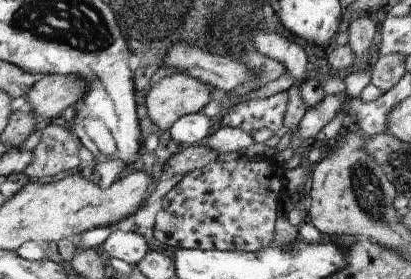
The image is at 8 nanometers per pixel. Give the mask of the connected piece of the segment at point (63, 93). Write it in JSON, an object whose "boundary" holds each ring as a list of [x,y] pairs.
{"boundary":[[[49,74],[39,78],[26,93],[27,109],[33,111],[38,119],[49,119],[62,115],[62,111],[67,109],[84,94],[86,87],[84,82],[74,75],[59,76]]]}

